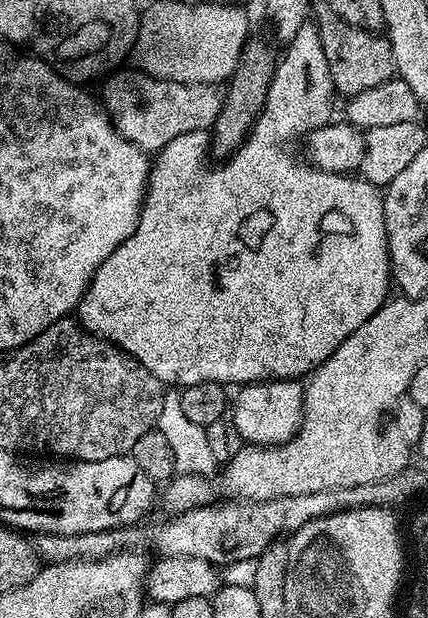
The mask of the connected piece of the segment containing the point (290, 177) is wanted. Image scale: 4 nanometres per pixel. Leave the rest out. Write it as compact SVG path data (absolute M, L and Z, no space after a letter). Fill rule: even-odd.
M306 22L301 29L294 35L291 43L288 45L289 50L278 59L277 69L273 75L273 81L269 84L269 93L265 99L265 109L261 111L261 115L257 117L257 121L253 123L253 129L249 132L245 143L241 145L238 152L234 152L228 157L218 168L208 168L205 165L205 152L210 151L211 136L208 131L200 132L199 130L191 130L191 134L179 134L179 138L171 138L171 142L167 142L167 146L156 153L155 159L152 161L149 169L149 187L145 189L145 204L141 207L141 217L137 223L137 229L131 234L131 238L127 238L127 242L123 242L115 250L115 254L111 254L111 258L107 258L107 262L103 262L99 266L99 270L93 275L92 282L89 283L89 289L85 291L85 297L82 298L80 304L75 309L76 319L80 325L88 332L92 332L96 336L101 336L105 340L117 345L128 356L134 356L140 363L143 364L155 376L161 380L165 386L184 386L187 384L198 384L199 382L211 382L223 384L226 386L244 386L247 384L264 384L270 380L296 380L308 377L316 372L317 367L323 362L327 362L327 358L331 358L331 354L335 354L335 350L339 350L339 346L347 338L351 338L351 334L355 334L355 330L359 330L359 326L363 326L363 322L367 322L367 318L371 318L371 314L375 314L385 305L385 301L390 299L389 284L391 288L391 261L389 259L389 243L387 242L387 226L385 225L385 202L382 193L379 191L378 185L368 182L360 182L356 184L353 181L354 177L349 174L339 172L324 172L322 168L318 168L308 162L296 160L293 155L296 154L297 148L299 152L299 144L302 137L313 131L315 122L325 122L330 119L329 116L333 112L333 96L335 97L335 89L331 82L331 74L327 66L327 54L323 54L323 42L317 33L317 25L313 22Z

